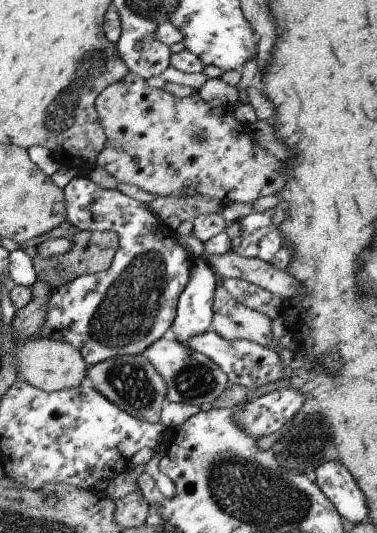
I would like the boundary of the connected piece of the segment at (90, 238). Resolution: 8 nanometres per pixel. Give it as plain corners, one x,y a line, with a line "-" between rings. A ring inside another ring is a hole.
66,220
61,223
61,225
55,227
55,229
51,229
49,233
25,241
25,243
21,245
21,248
25,250
25,253
27,253
29,257
31,257
31,253
33,253
33,267
37,269
37,279
42,282
47,282
54,291
66,283
71,283
71,281
77,279
78,276
98,274
99,272
107,271
114,255
119,249
119,243
118,235
115,231
79,231
74,228
73,224
-
52,237
71,237
73,248
68,253
65,253
65,255
59,255
51,259
45,259
45,257
37,255
38,244

